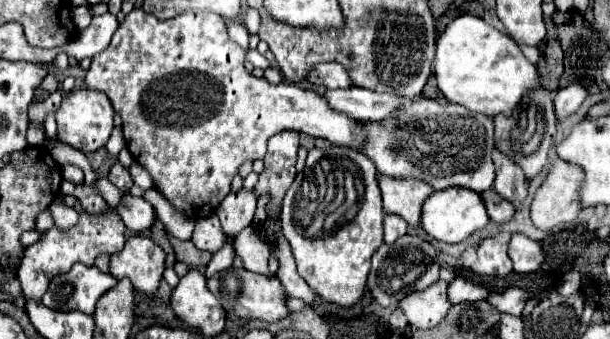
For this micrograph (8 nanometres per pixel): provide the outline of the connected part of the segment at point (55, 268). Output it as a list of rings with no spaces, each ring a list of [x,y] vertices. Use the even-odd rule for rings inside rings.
[[[111,209],[105,217],[99,217],[99,219],[81,213],[79,225],[73,227],[69,233],[61,233],[57,227],[51,227],[37,243],[33,243],[25,249],[25,257],[23,257],[19,271],[17,271],[17,279],[21,283],[23,297],[27,301],[41,303],[51,279],[67,273],[75,261],[81,261],[85,265],[93,265],[97,255],[121,251],[125,245],[123,233],[125,233],[125,225],[117,217],[115,209]]]

